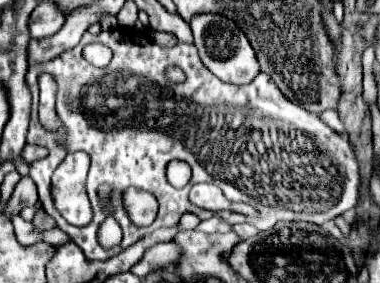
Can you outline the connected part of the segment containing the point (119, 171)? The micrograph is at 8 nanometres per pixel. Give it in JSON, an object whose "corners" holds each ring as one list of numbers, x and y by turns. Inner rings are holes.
{"corners":[[118,28,106,34,102,32,92,40,106,42,112,50,114,56,106,68,90,66,82,58,84,44,78,44,50,62,30,66,26,74,26,84,32,94,32,116,26,140,48,148,48,156,44,160,32,162,30,178,38,186,44,210,54,216,58,228,72,236,72,240,86,252,88,260,108,260,138,242,144,234,162,226,178,224,184,212,194,212,202,220,218,216,230,226,250,222,248,216,196,208,188,200,188,192,196,182,214,182,224,190,228,200,250,204,258,212,250,224,260,230,272,228,276,222,304,220,324,224,356,208,360,172,348,138,328,128,316,114,310,114,302,106,286,100,270,76,258,74,248,86,226,84,202,64,194,46,178,42,174,48,160,48,148,36,132,28],[172,64,186,70,184,84,170,84,164,78,164,70],[40,74,50,74,60,90,60,110,56,112,68,130,68,150,84,150,92,160,84,186,94,218,84,228,66,226,66,220,52,202,52,172,64,160,66,148,58,146,38,122],[66,92,70,94,72,106,64,100],[170,160,186,160,192,166,192,180,180,190,172,188,166,180,164,170],[102,182,116,188,112,194,112,214,122,226,122,242,118,248,102,248,98,244,98,228,108,216,108,212,100,208,96,194],[130,186,146,190,158,200,158,216,150,226,134,226,130,222,122,202,122,194],[324,204,330,204,332,208,330,218,328,214,316,216,316,210,312,210]]}

